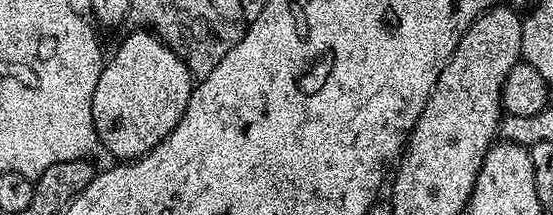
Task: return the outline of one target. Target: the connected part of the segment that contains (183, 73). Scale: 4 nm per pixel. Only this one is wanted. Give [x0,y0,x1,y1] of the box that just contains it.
[93,30,193,162]

